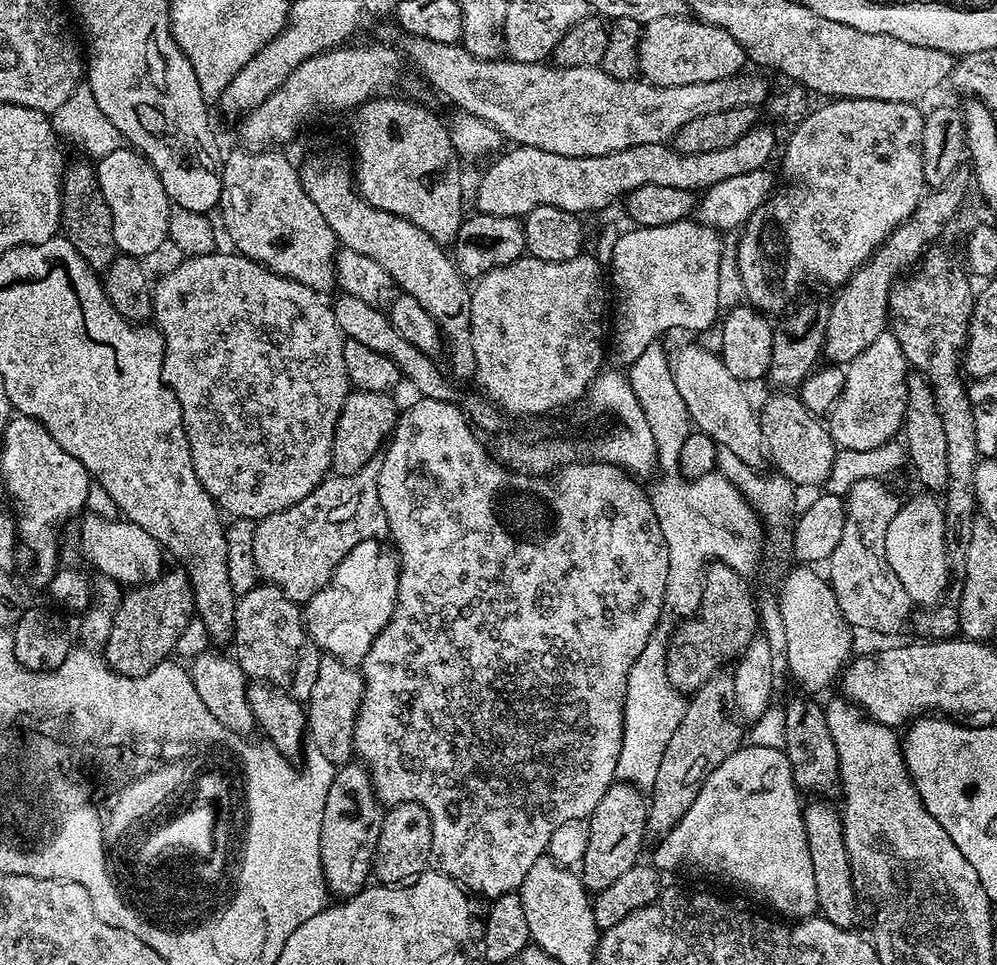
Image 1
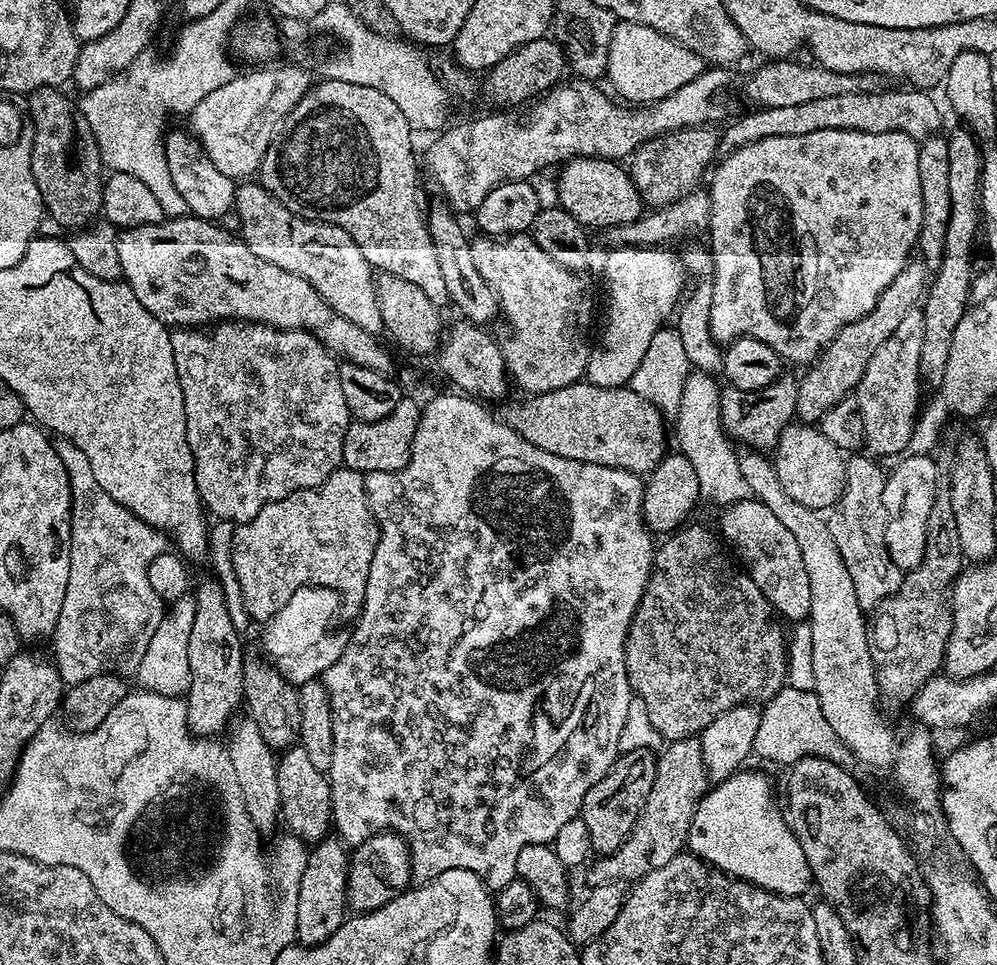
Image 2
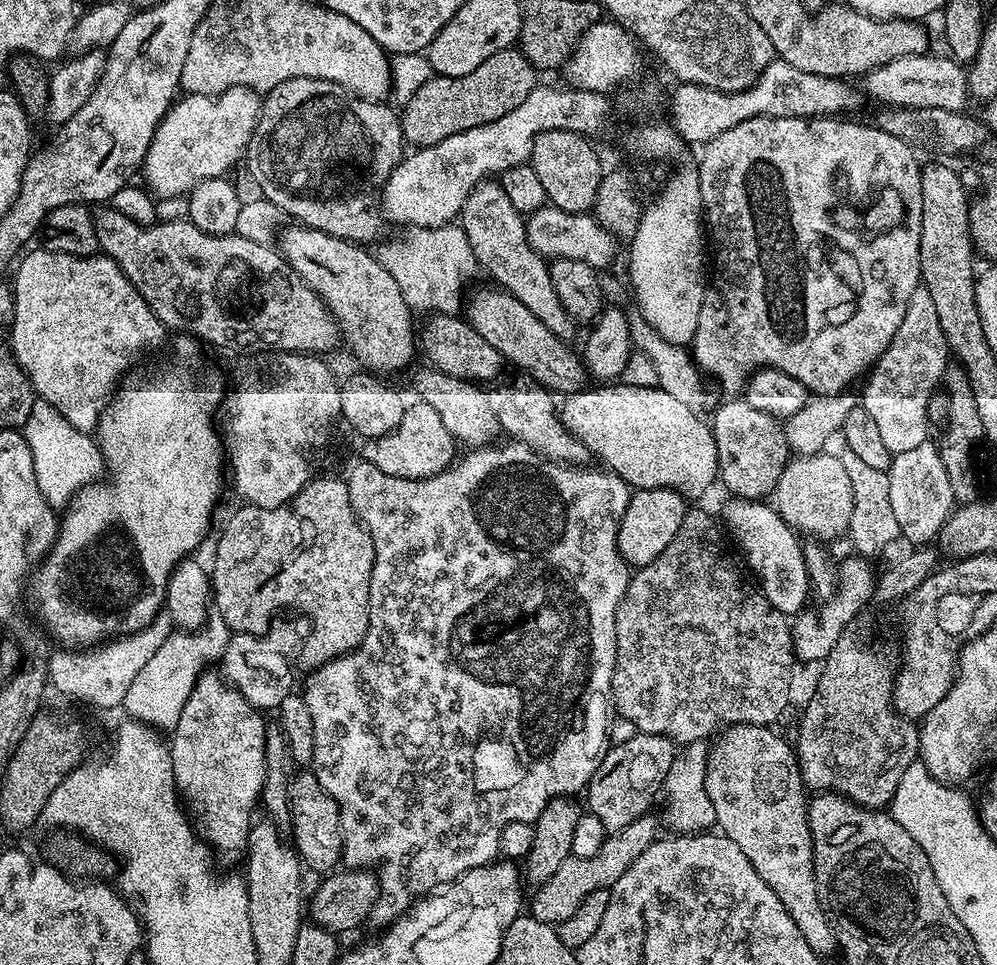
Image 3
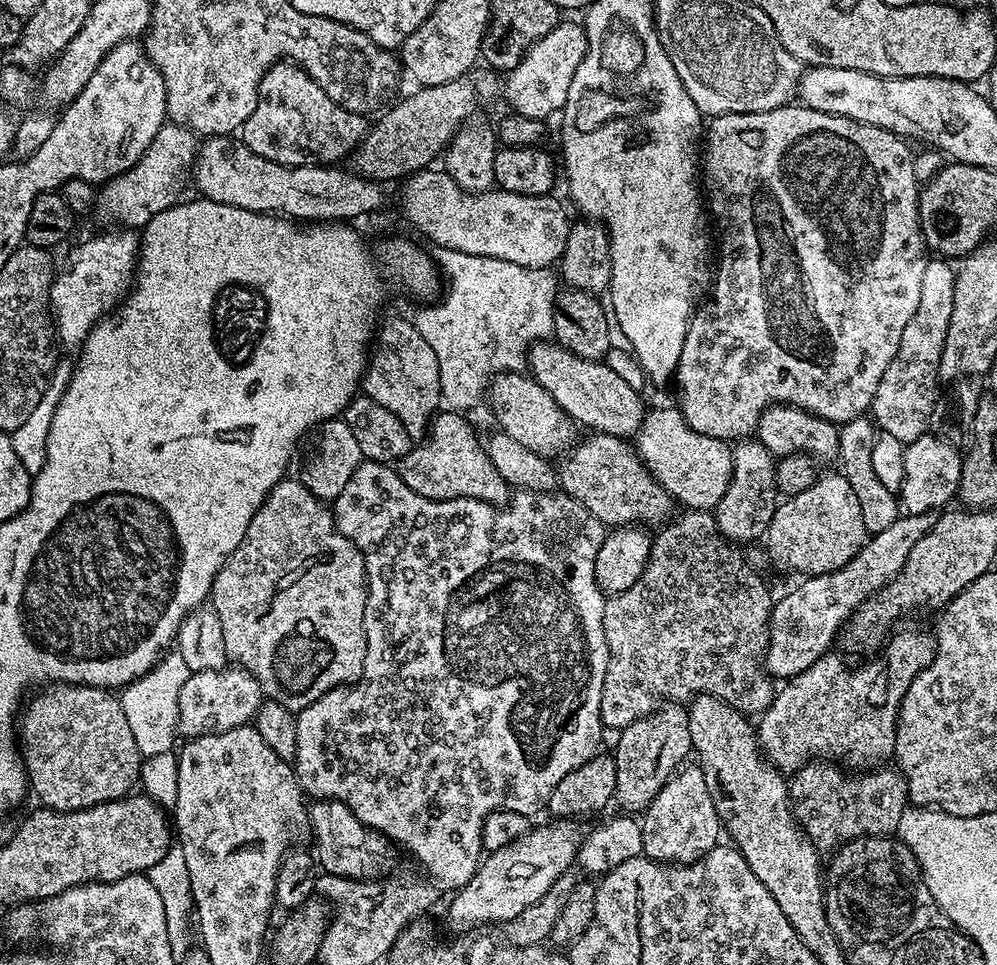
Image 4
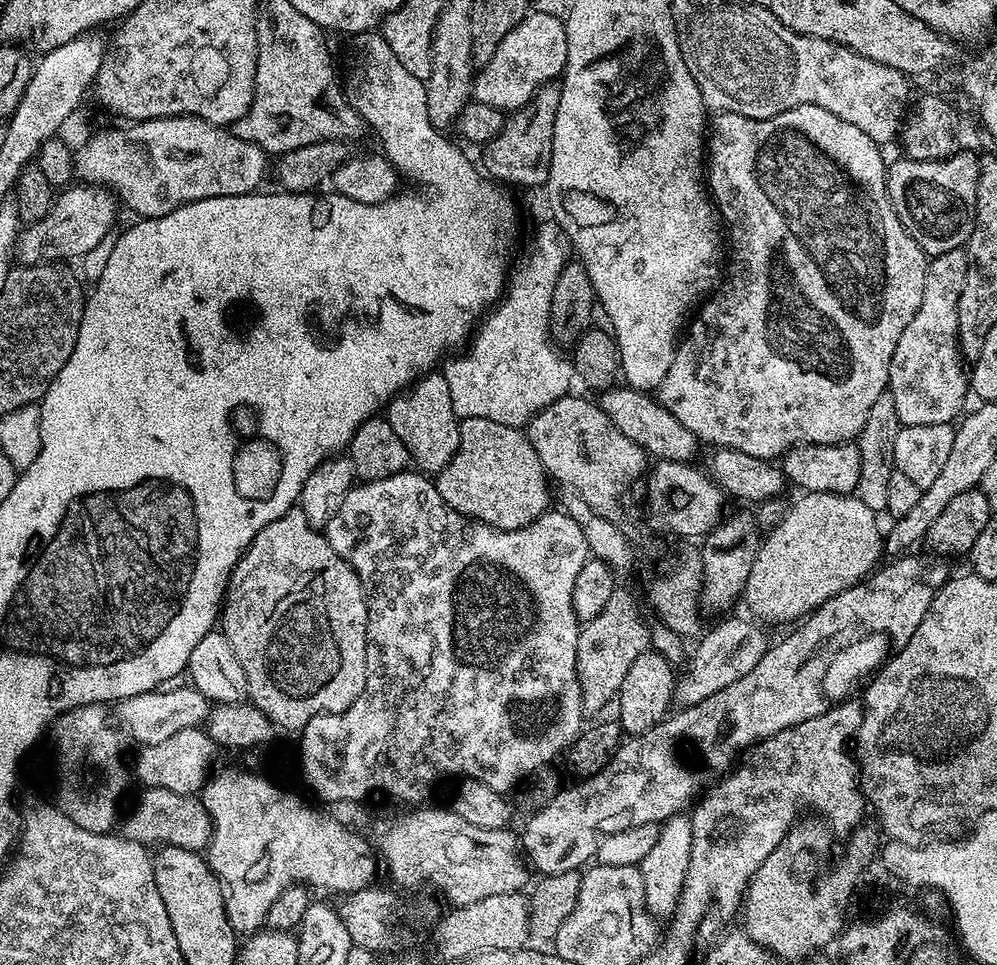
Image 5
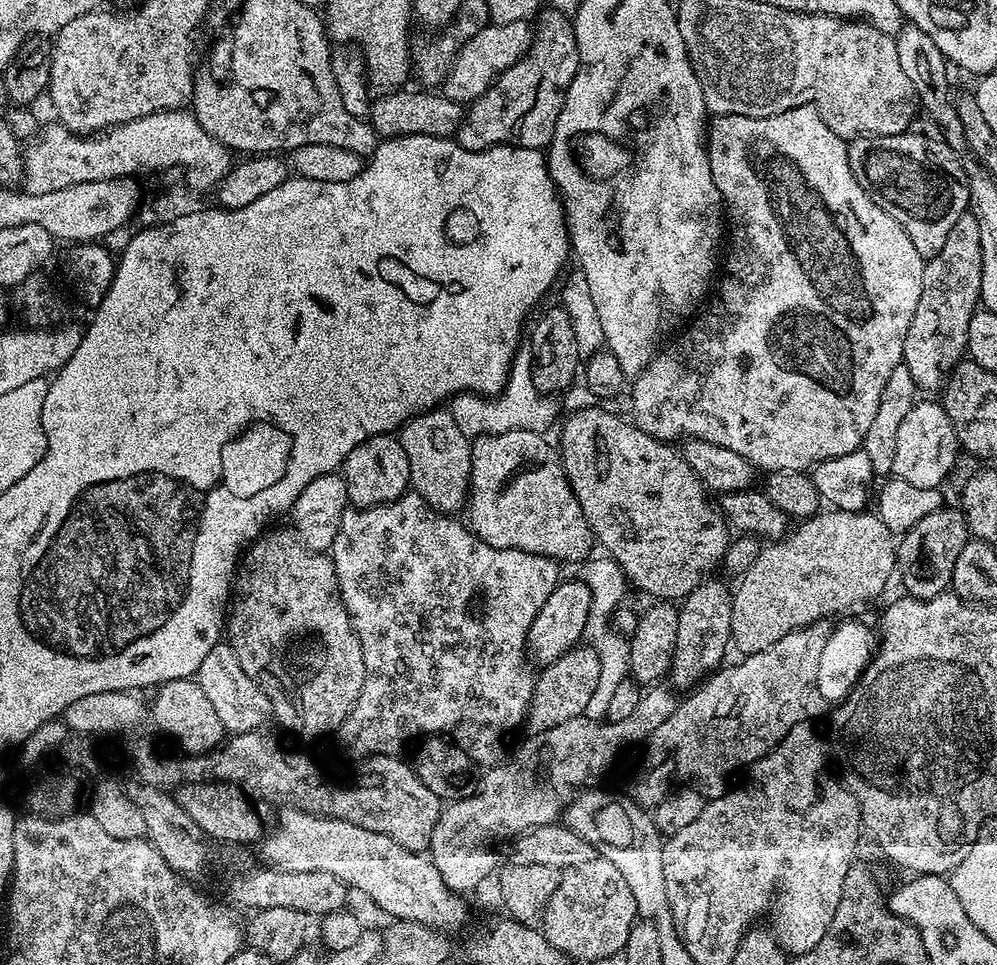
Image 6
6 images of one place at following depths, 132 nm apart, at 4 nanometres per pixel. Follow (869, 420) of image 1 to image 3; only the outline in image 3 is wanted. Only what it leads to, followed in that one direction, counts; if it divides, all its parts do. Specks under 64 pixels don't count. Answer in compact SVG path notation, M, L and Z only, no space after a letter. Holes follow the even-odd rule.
M922 286L910 294L910 306L906 306L906 318L898 326L898 334L872 365L864 388L862 406L874 418L886 442L886 450L905 452L922 446L928 436L928 407L932 404L932 391L941 387L944 371L950 366L948 343L938 323L938 309L930 298L930 290Z

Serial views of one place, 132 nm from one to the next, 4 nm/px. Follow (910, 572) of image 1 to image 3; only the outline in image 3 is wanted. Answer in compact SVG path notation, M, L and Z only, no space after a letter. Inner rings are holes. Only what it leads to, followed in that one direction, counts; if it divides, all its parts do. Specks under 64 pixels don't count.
M925 442L922 446L914 446L914 450L895 453L887 474L890 507L894 509L894 518L898 518L900 536L908 539L912 546L931 545L939 537L956 504L946 466L942 466L939 447L935 443Z

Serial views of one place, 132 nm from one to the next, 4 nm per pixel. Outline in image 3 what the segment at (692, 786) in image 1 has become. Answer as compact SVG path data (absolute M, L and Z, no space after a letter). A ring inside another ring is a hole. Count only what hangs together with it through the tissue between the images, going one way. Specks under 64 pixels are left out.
M652 814L639 816L630 826L626 826L626 830L609 835L604 845L598 850L598 854L594 854L591 858L578 858L573 855L566 858L562 866L558 867L554 882L537 887L538 896L532 900L530 914L540 922L558 926L562 921L570 918L570 915L578 910L586 897L595 890L612 888L614 882L618 882L618 878L622 878L622 874L626 874L626 870L634 866L636 859L650 845L656 843L658 833L656 833L654 816Z

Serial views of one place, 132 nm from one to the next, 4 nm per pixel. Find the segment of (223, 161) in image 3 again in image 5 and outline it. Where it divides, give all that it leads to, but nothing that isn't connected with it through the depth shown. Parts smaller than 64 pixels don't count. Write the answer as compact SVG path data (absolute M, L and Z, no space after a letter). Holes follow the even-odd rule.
M69 186L52 201L52 209L41 220L27 225L16 240L15 255L20 264L79 261L113 231L118 201L103 186Z

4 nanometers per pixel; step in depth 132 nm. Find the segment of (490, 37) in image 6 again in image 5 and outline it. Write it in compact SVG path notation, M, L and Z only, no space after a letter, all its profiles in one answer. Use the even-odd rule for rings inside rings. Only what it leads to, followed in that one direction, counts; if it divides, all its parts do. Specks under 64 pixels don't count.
M529 11L524 21L494 50L490 62L479 65L472 81L472 95L475 103L499 108L505 114L526 106L539 88L563 77L566 66L566 30L563 19L552 12Z

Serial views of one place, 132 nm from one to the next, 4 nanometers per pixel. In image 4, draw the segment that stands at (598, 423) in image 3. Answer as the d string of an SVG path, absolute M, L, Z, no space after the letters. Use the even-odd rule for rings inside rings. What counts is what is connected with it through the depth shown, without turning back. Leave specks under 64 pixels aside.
M672 406L672 408L656 408L647 413L644 418L644 425L641 426L640 431L636 433L634 437L634 448L640 454L640 459L643 460L645 466L648 467L648 471L651 472L652 477L659 482L659 484L667 490L669 496L677 505L682 505L688 510L714 510L718 506L718 502L722 502L722 494L726 494L728 489L728 483L732 477L732 448L729 441L719 440L718 438L710 438L710 434L698 434L698 430L694 430L686 422L686 418L680 413L679 407Z

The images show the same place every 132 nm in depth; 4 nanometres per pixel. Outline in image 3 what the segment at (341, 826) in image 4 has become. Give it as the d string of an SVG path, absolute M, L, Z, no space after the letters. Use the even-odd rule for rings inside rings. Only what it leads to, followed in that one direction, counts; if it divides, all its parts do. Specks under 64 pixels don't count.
M310 770L297 771L290 786L290 806L292 807L292 830L290 833L305 869L313 868L319 874L328 874L341 863L344 839L340 837L340 811L338 802L318 782Z

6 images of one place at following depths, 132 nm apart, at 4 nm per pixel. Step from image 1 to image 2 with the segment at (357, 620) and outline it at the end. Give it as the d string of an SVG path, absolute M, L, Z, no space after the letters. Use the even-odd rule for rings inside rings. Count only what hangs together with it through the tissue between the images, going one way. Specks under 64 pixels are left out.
M299 588L290 594L290 602L278 610L263 625L264 652L273 668L277 668L284 675L285 680L293 686L299 686L311 680L323 677L334 662L344 652L345 637L332 632L326 621L338 612L338 597L331 588Z

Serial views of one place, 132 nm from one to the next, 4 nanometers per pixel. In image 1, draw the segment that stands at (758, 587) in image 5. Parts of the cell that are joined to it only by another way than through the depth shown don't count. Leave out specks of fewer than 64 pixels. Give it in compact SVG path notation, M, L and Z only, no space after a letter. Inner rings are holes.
M776 394L759 409L760 432L764 436L764 446L770 460L776 463L775 471L793 481L797 486L821 484L832 472L832 463L837 447L828 435L827 427L801 402L796 394Z

